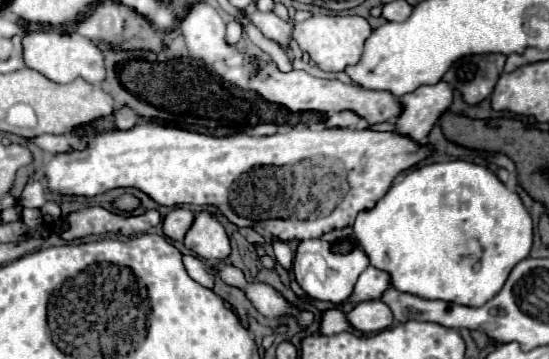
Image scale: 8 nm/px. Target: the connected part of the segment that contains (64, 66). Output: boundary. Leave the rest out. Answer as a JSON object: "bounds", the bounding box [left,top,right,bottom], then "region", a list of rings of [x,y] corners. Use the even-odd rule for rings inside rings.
{"bounds":[23,29,105,85],"region":[[[51,29],[27,33],[23,37],[23,59],[27,67],[43,73],[55,83],[71,83],[77,77],[83,77],[93,85],[101,85],[105,81],[105,53],[91,39],[75,31],[69,33],[63,29]]]}

